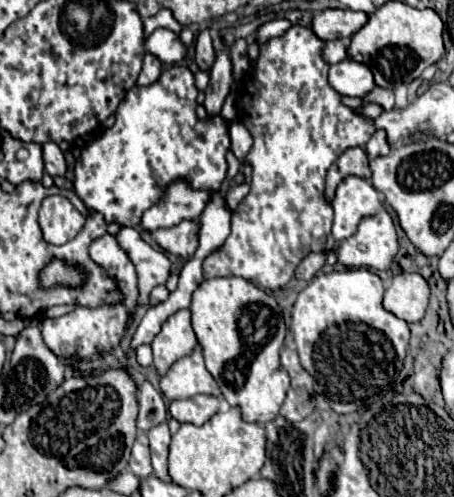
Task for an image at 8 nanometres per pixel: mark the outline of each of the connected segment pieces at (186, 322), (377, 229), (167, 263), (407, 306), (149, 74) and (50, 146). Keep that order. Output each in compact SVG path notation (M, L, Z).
M181 309L179 313L171 315L165 323L161 333L153 339L153 365L157 369L157 375L167 375L169 367L185 357L191 355L197 345L193 327L191 327L191 311Z
M381 209L375 217L367 217L361 221L357 233L345 241L339 243L337 249L337 261L345 267L367 267L367 269L387 269L395 255L399 251L399 239L397 239L397 229L391 219L391 215Z
M121 227L115 239L139 269L139 305L143 305L149 301L149 293L155 285L167 283L171 275L171 261L163 251L149 247L133 227Z
M399 273L385 291L383 307L407 323L421 321L429 301L429 285L419 273Z
M147 53L145 59L143 59L143 69L141 69L141 75L137 79L137 85L151 85L151 83L155 83L159 79L159 73L161 73L161 61L155 55Z
M53 141L43 143L43 161L45 161L45 171L47 171L51 177L63 175L63 173L67 171L63 153L61 153L61 149L57 147L57 143L53 143Z

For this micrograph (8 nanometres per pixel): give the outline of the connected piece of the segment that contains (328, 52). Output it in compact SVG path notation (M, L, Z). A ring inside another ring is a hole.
M335 39L335 41L327 41L325 47L323 47L323 59L331 65L331 63L339 63L347 57L347 47L341 39Z

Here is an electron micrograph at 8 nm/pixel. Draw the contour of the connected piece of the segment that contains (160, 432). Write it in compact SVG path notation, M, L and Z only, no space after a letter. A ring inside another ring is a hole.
M159 423L147 431L149 435L149 447L151 447L151 461L153 461L153 471L159 479L171 481L167 475L167 453L169 453L169 441L171 433L167 423Z

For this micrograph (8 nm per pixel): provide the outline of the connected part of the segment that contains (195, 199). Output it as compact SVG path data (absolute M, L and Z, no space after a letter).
M175 181L175 185L167 187L161 201L143 213L141 229L151 233L157 229L175 227L185 219L195 221L205 209L207 197L207 191L193 191L187 181Z

